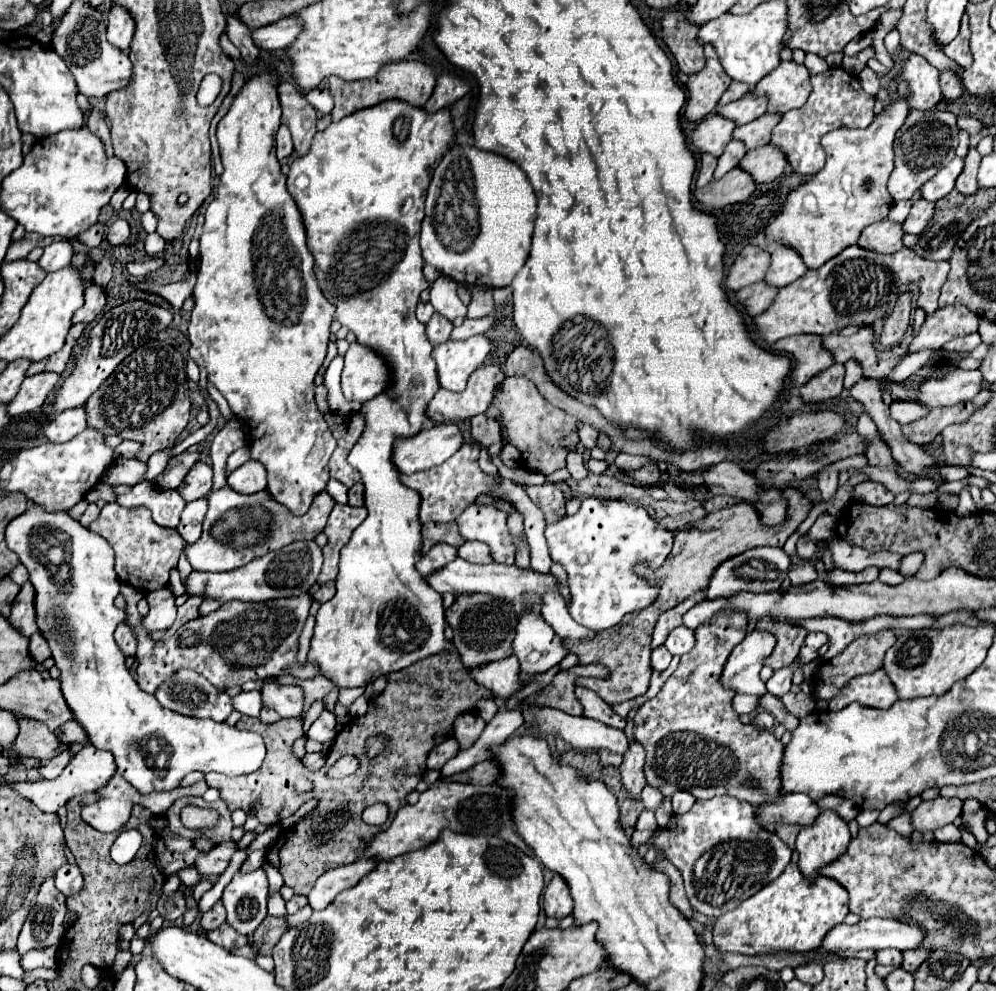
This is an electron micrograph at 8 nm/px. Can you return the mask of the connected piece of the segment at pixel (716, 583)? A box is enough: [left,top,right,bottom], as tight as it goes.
[708,547,790,599]

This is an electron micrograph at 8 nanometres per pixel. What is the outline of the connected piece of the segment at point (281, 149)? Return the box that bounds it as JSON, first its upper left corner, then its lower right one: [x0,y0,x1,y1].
[276,125,292,159]

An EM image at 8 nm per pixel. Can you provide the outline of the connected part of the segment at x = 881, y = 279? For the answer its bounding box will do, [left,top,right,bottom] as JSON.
[754,245,948,345]

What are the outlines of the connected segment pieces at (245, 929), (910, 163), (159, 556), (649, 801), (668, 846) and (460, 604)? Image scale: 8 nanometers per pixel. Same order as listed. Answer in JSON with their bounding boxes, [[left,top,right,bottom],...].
[[222,869,268,933],[888,109,958,201],[88,503,184,595],[642,785,662,809],[638,795,792,919],[446,593,518,669]]

